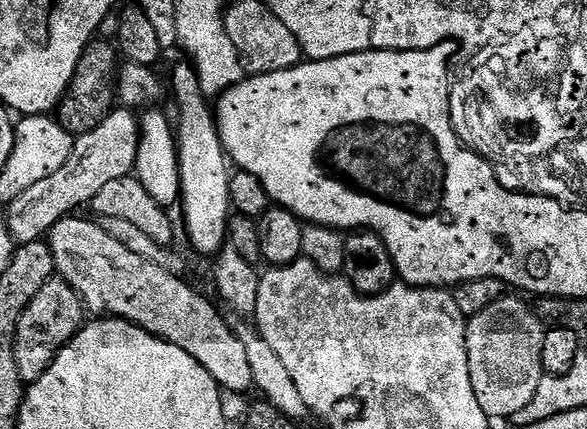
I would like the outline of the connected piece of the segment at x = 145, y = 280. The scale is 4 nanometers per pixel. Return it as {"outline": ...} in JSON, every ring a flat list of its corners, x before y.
{"outline":[[70,215,68,217,64,217,64,219,62,219,59,223,55,223,55,227,47,235,47,240,49,246,51,247,51,251,53,252,53,263,56,272,69,282,74,294,76,294,80,300,81,297,83,300,85,300,85,305,87,308,94,309,94,311,97,312,94,314,122,318,131,322,132,325,143,327,151,335,162,337,162,339,165,341,170,341,175,347,183,347,183,351,187,351,187,355,191,355,194,359,196,359,199,364,201,364,201,366,204,367,205,370,210,373,215,380,217,380,217,384,221,386,222,390,229,392,230,389,230,391,233,393,245,393,248,391,248,389,252,390,254,388,251,363,247,363,247,349,243,347,243,343,241,340,239,340,236,332,234,332,234,330,231,328,231,325,228,325,228,323,225,322,223,318,221,318,220,311,217,310,216,307,213,306,203,294,196,293,196,291,184,281,186,279,184,276,167,271,163,267,159,267,147,259,142,259,141,256,135,255,135,251,127,251,127,247,124,245,124,243,119,239,115,239,111,235,107,235,107,231,102,229,96,220,84,221,84,219,81,218,81,215]]}

